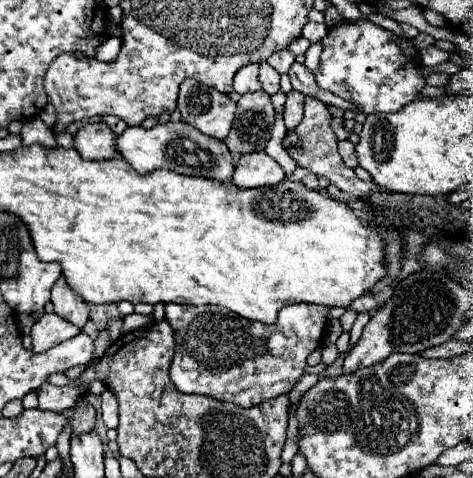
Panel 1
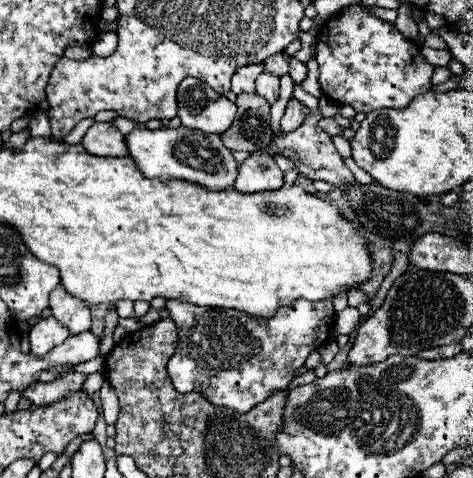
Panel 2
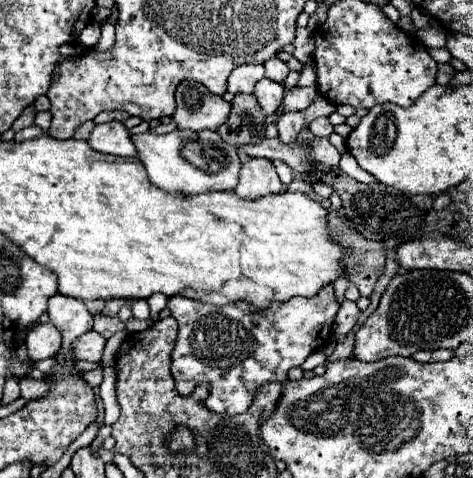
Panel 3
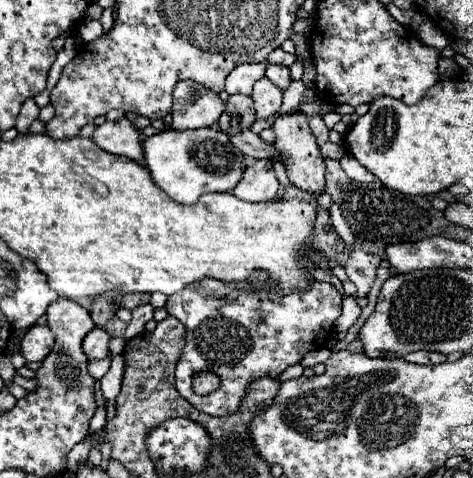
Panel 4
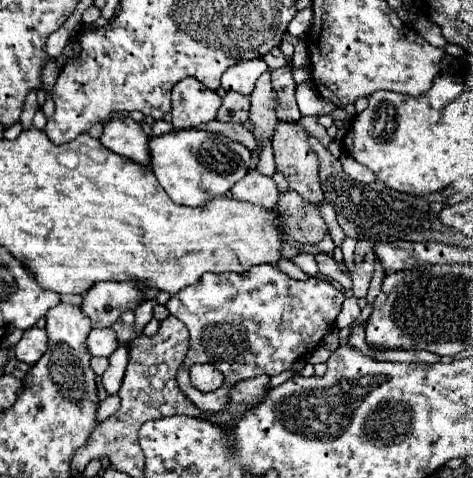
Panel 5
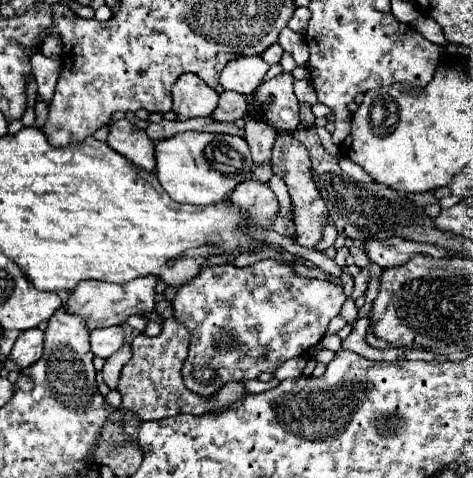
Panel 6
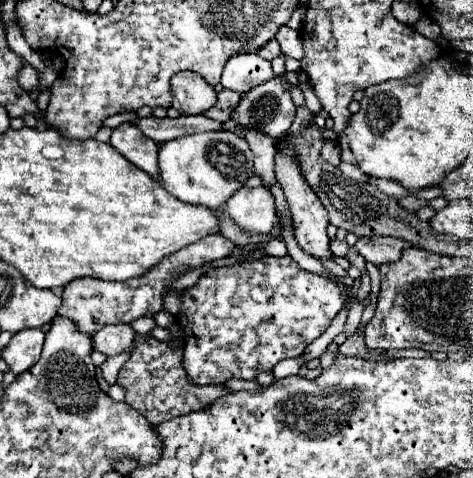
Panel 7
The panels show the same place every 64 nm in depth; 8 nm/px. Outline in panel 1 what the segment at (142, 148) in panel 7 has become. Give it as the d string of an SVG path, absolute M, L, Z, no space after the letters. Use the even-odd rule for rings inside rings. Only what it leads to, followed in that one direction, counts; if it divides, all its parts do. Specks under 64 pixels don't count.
M86 124L76 132L74 148L86 160L108 160L118 158L120 152L116 150L116 134L104 124Z

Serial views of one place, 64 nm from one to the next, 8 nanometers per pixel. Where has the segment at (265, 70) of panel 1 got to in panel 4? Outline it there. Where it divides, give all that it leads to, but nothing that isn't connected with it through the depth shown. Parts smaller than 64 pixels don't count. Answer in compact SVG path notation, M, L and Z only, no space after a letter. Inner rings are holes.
M264 76L264 78L260 78L260 80L254 84L252 100L254 100L256 118L258 118L258 120L268 120L268 118L276 116L278 108L282 106L282 92L280 92L280 88L276 88L276 86Z

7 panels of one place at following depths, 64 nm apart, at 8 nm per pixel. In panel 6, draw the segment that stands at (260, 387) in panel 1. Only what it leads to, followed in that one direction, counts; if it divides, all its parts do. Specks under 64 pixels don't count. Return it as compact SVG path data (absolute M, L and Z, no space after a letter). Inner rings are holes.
M274 258L260 260L246 268L224 264L202 270L196 278L180 286L176 298L172 300L174 318L190 332L190 350L182 366L184 384L196 394L210 396L214 390L218 390L230 380L248 380L258 378L262 372L274 372L282 362L294 356L304 356L314 344L324 338L330 320L340 314L344 300L346 294L340 284L316 278L302 278L294 272L292 264L278 262ZM202 364L206 364L218 374L208 384L198 382L192 376L192 370Z

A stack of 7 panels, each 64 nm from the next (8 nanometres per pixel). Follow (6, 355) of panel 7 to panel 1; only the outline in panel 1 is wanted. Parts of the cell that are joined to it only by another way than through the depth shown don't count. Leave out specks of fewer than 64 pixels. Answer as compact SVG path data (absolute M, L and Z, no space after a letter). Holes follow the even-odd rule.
M42 314L36 324L32 326L32 352L46 352L48 348L76 336L80 330L76 330L72 324L66 324L56 314Z

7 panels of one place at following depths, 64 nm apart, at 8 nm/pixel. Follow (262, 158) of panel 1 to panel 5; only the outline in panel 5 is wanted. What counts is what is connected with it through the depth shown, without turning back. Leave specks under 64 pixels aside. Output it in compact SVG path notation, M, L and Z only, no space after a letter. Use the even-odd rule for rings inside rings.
M250 170L230 192L234 200L264 206L268 212L272 212L278 202L278 190L274 180L258 174L256 170Z

